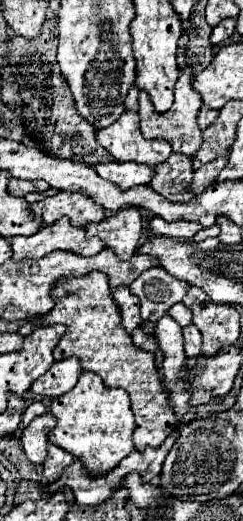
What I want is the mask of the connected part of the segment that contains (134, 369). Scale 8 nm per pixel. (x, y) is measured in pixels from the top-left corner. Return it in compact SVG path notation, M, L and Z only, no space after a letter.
M90 272L80 278L62 278L52 290L52 298L56 304L46 314L42 324L60 322L66 326L66 334L54 348L54 358L62 360L68 356L78 356L82 370L98 374L108 388L124 388L130 394L132 412L136 416L136 450L142 452L146 446L158 448L176 428L176 416L170 408L168 394L160 382L154 354L134 348L130 334L122 328L122 314L114 304L108 276L104 272Z

